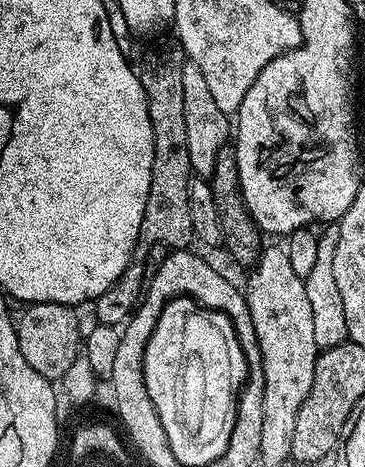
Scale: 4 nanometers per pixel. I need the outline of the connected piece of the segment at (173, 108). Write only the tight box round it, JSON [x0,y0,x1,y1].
[95,41,194,328]

